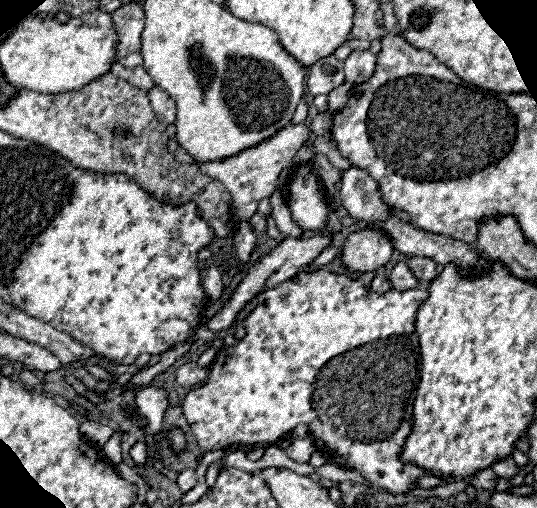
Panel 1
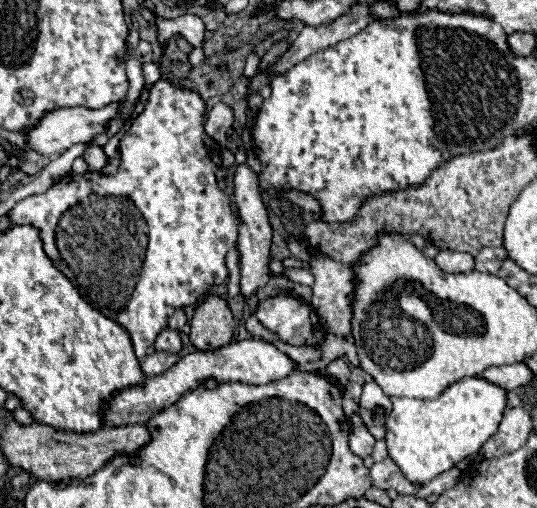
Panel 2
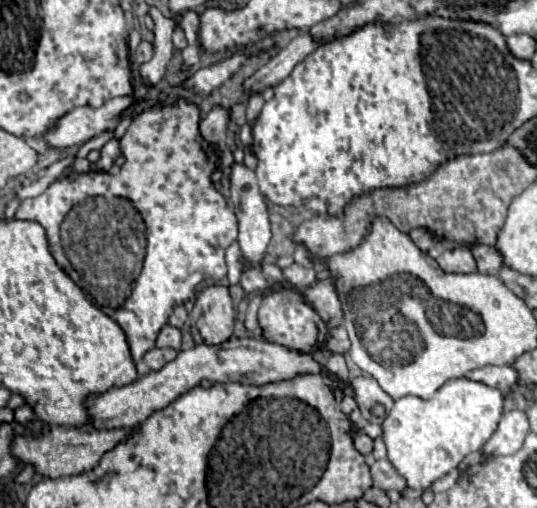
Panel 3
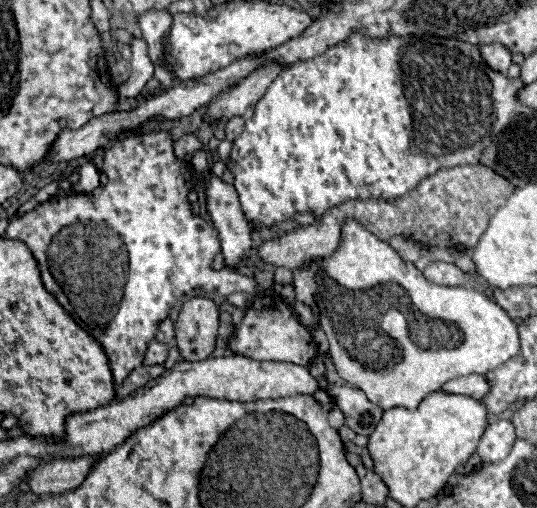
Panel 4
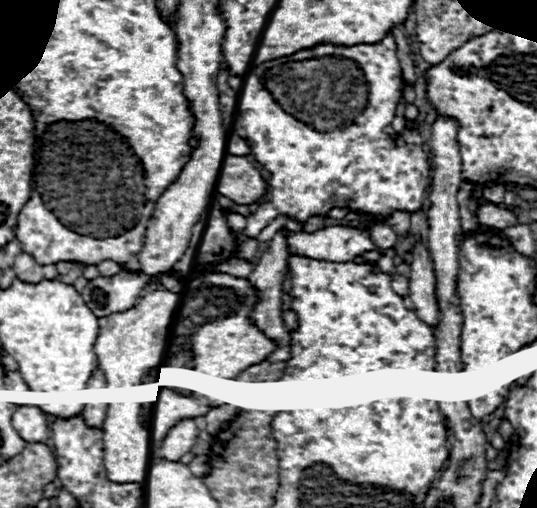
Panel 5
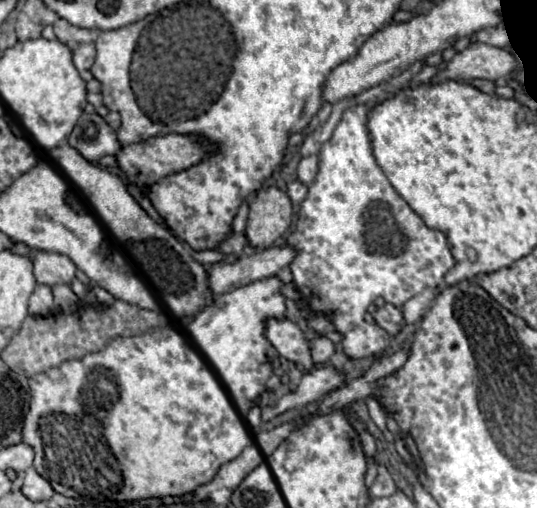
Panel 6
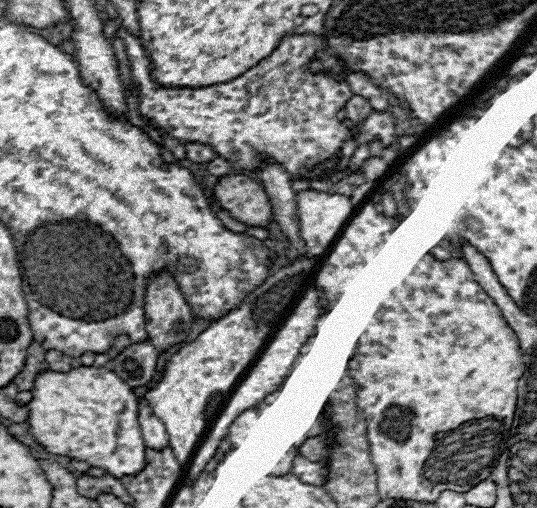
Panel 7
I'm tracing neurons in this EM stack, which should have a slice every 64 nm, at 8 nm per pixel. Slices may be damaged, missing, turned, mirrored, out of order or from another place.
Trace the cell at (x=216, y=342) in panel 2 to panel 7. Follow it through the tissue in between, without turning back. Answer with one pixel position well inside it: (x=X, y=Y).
(x=245, y=200)

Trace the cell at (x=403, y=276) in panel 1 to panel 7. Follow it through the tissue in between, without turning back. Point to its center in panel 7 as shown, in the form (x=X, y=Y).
(x=200, y=154)

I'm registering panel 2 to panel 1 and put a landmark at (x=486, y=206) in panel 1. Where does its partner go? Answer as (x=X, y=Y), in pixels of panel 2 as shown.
(x=172, y=455)

